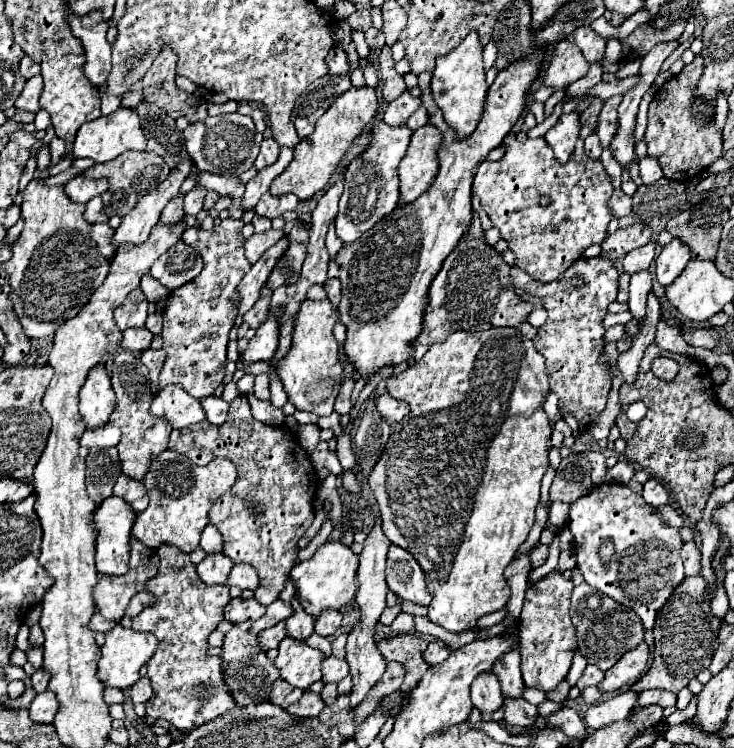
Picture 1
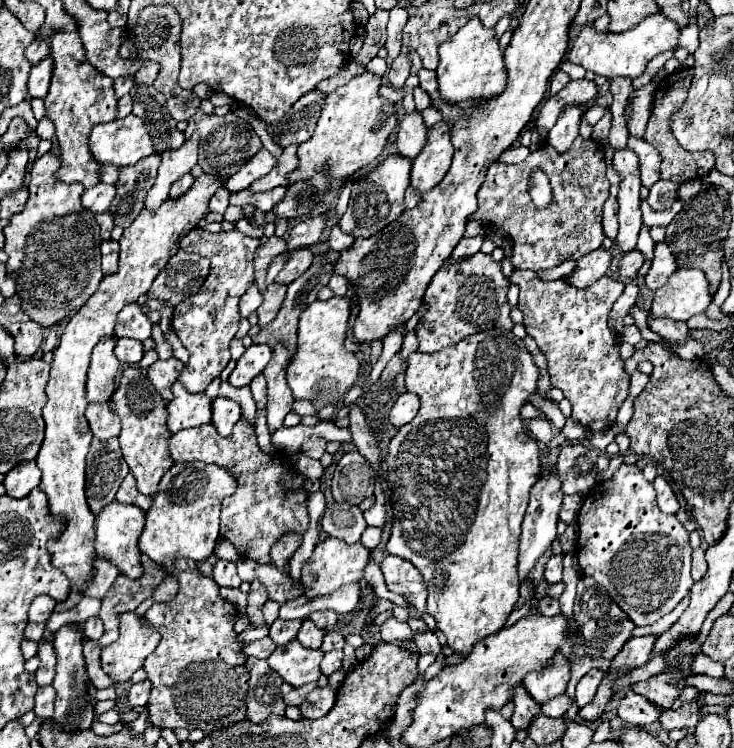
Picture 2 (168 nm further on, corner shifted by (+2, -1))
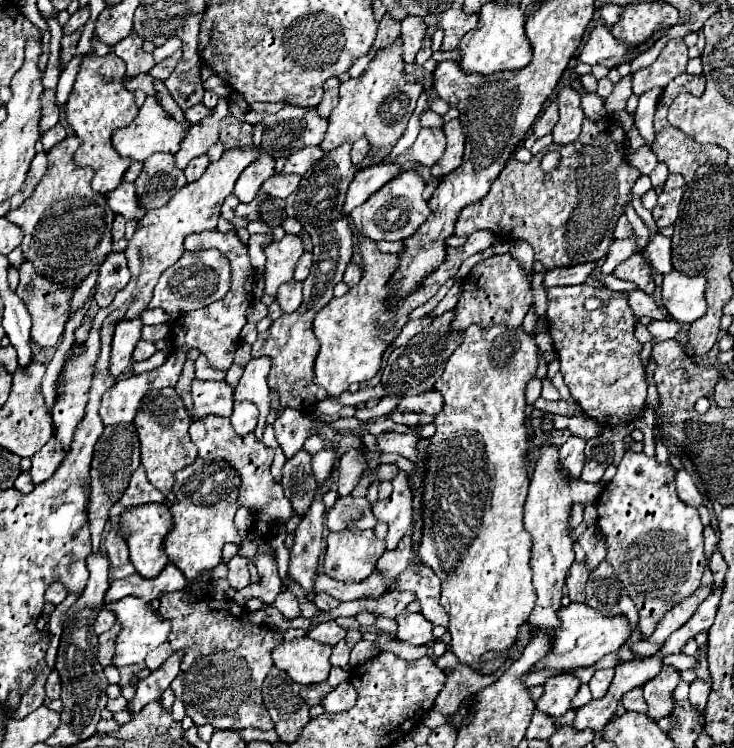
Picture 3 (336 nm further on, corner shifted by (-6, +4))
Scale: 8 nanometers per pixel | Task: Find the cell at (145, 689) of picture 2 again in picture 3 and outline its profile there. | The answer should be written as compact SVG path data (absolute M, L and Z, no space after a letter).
M168 661L164 663L164 667L160 667L158 671L152 671L146 679L138 681L136 685L136 695L132 699L132 703L128 705L134 713L140 711L140 707L144 707L150 701L160 699L160 695L168 689L168 685L172 683L172 679L178 675L178 663Z

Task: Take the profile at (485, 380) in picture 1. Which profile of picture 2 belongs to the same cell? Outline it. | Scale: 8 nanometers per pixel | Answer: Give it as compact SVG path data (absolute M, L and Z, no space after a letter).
M488 330L472 334L464 340L460 340L454 346L448 346L436 354L412 354L408 356L408 370L406 370L406 388L412 394L418 394L422 400L418 416L402 426L398 434L392 438L388 446L388 454L384 458L384 468L392 468L386 474L386 484L392 490L392 512L394 512L394 524L392 524L392 536L386 544L388 552L394 556L400 556L404 560L410 560L424 576L424 582L428 586L428 614L436 618L438 630L444 632L448 646L454 654L468 656L476 642L484 640L490 634L496 634L496 630L504 628L508 616L512 614L518 598L520 598L520 580L518 580L518 568L516 568L516 556L518 556L518 540L520 540L520 526L524 520L524 512L528 506L528 496L536 480L540 478L540 452L534 442L534 438L526 432L520 408L528 402L528 398L536 392L538 382L538 368L532 362L530 352L524 348L524 342L512 334L512 330Z

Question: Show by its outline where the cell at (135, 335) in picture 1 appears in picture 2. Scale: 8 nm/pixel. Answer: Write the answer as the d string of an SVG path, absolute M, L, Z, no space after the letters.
M118 338L114 352L116 352L118 360L124 362L124 364L138 364L144 356L142 342L136 342L136 340L130 340L130 338Z

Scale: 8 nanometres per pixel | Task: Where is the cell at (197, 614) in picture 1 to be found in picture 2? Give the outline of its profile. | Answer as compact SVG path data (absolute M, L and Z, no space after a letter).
M178 560L174 574L180 582L178 596L168 604L154 604L146 612L146 620L160 632L162 640L156 650L146 658L144 670L146 678L152 682L152 692L148 700L150 722L162 728L188 728L214 732L224 726L248 720L246 716L246 692L248 692L248 670L246 654L242 652L244 642L238 642L234 632L236 608L218 594L214 580L206 578L194 560Z

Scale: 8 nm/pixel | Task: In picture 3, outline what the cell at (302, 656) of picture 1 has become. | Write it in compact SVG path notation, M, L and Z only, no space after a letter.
M306 635L306 637L298 637L298 639L292 639L292 641L280 643L272 651L272 659L274 659L274 665L278 669L286 671L296 683L300 683L300 685L314 685L314 683L320 683L320 681L326 681L328 679L328 673L330 673L330 667L332 667L330 661L328 661L330 653L332 653L332 647L330 645L312 641Z

